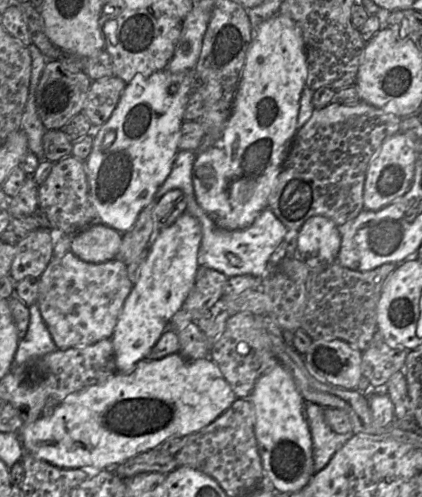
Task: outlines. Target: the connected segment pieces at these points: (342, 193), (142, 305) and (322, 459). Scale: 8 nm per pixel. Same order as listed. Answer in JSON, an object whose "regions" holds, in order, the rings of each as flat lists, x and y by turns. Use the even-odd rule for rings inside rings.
{"regions":[[[362,100,355,104,332,101,322,108,315,108,307,122,300,129,296,128,276,185,269,196,268,208,287,229,296,231,312,216,324,216,337,226,354,219,365,209,363,188,369,162,383,142,399,132,401,121,399,116,386,113]],[[186,211,171,226,157,233,149,247,138,280,123,304,111,337,117,373,130,372,140,360,147,358,168,328,173,315,182,307,193,288,200,266,200,246,201,225]],[[304,400,305,416,308,422,313,449,314,472,321,471,336,451,354,434,337,434,326,423,324,408]]]}

